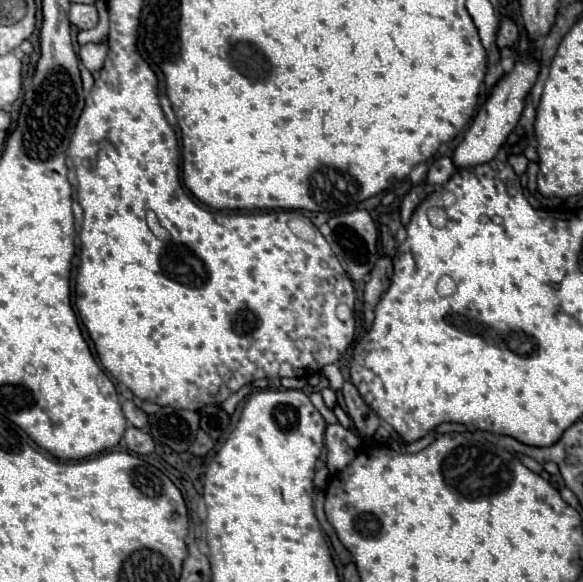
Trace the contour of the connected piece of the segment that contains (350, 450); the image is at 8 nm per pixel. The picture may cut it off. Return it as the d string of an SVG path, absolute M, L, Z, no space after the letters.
M329 425L325 431L325 447L327 447L327 469L329 473L337 473L349 461L355 459L361 447L361 439L341 425Z

